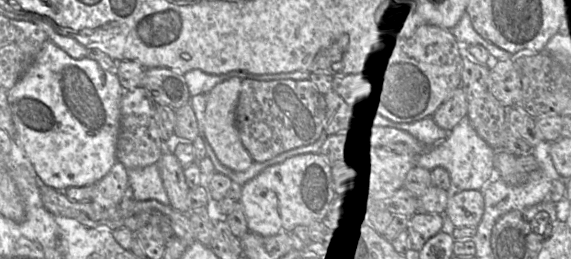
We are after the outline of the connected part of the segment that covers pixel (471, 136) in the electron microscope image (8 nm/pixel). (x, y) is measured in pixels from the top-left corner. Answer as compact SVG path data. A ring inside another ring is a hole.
M464 118L449 132L447 138L438 146L429 146L427 152L415 159L416 173L425 171L432 173L442 168L449 174L452 192L477 190L495 178L494 159L497 151L493 150L475 131L468 118Z

